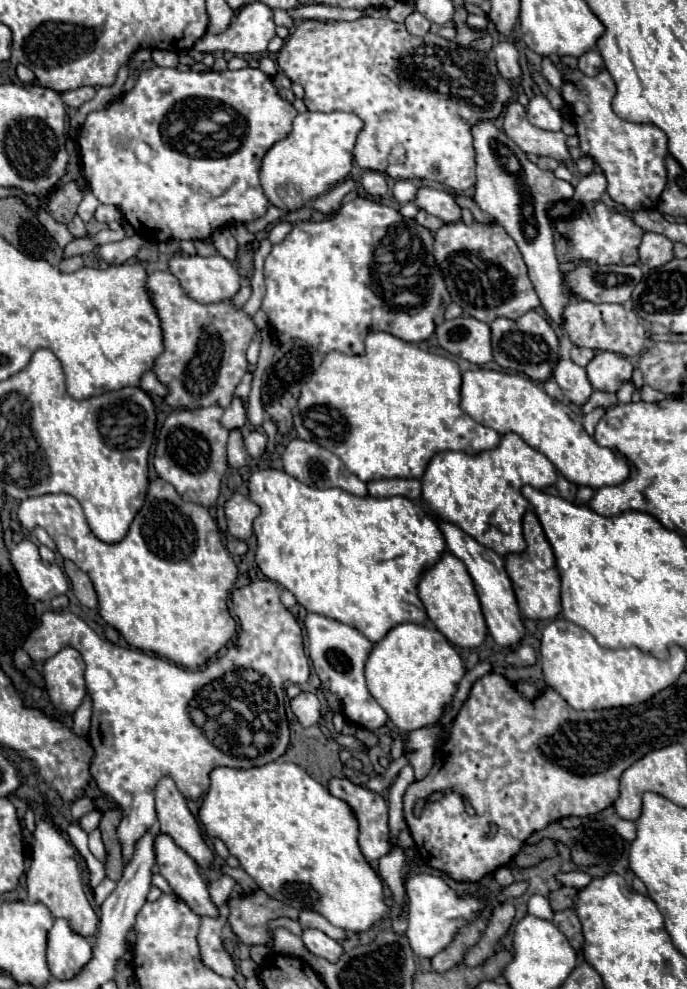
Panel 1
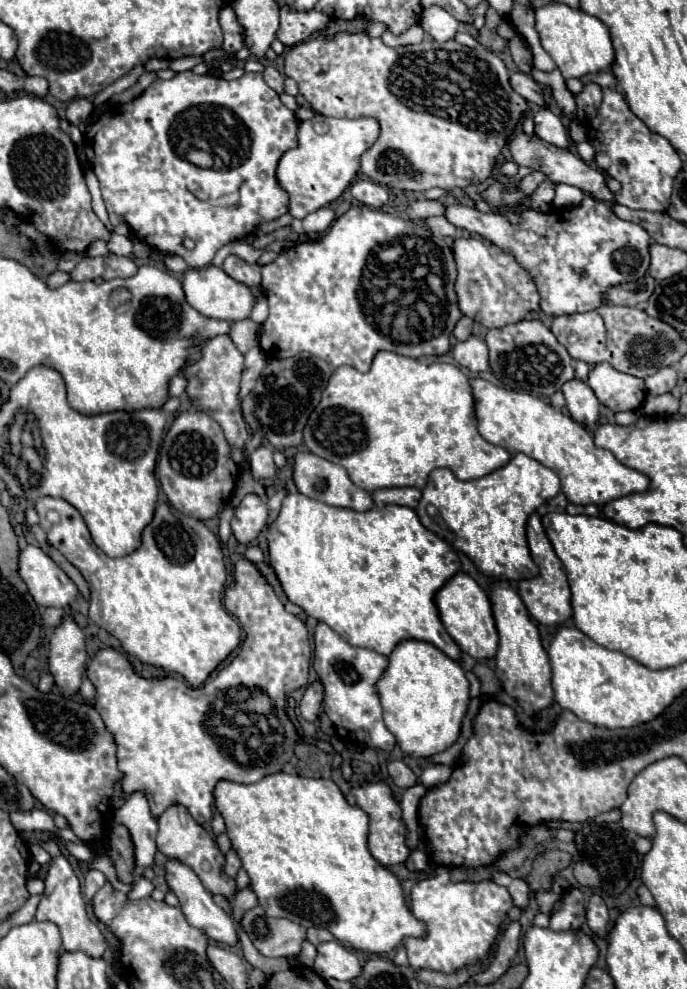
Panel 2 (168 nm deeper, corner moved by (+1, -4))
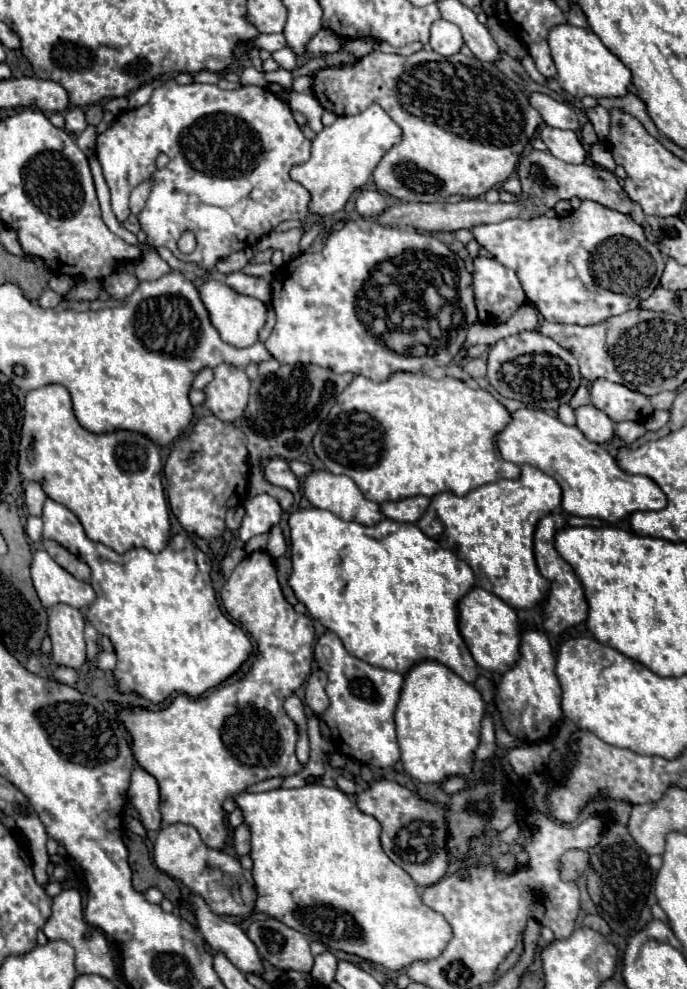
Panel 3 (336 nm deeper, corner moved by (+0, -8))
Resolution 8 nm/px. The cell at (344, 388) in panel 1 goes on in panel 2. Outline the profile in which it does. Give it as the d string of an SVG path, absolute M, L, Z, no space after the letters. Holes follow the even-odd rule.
M378 352L366 374L350 366L342 366L332 374L320 406L312 412L304 428L304 444L310 452L316 452L316 456L324 456L324 460L344 466L350 480L368 492L396 486L414 486L422 490L434 468L450 468L458 480L466 482L488 476L508 464L512 456L504 448L486 442L476 426L472 388L458 366L440 362L422 364L394 352Z

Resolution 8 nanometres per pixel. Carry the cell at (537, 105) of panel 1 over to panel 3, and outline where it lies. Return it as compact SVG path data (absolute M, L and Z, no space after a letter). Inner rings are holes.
M547 124L539 126L539 138L547 144L547 150L569 164L581 164L585 162L587 152L583 150L577 134L573 130L559 130Z

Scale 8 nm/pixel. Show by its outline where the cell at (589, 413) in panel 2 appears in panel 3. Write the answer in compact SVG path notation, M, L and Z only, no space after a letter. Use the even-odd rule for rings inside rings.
M593 404L575 408L575 418L577 418L577 428L581 428L581 432L589 440L593 440L597 444L611 440L613 420L607 414L603 414L599 408L595 408Z

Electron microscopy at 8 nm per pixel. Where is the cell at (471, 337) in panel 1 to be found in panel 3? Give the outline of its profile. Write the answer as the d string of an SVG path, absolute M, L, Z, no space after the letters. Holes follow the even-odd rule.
M471 358L465 362L465 372L469 372L473 378L481 378L487 374L487 362L483 358Z

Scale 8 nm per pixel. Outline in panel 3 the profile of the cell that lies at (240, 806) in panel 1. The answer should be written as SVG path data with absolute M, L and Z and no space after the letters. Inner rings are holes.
M307 784L303 788L277 788L277 790L269 790L269 792L261 792L261 794L253 794L253 792L241 792L235 796L235 804L241 808L243 812L243 822L249 826L251 830L251 860L253 860L253 880L255 880L255 890L257 890L257 900L255 900L255 908L253 912L261 912L267 916L273 916L275 920L283 922L285 926L305 934L309 940L319 940L321 944L325 944L329 950L343 950L347 954L357 954L373 964L381 964L389 970L403 970L407 968L413 960L431 960L437 958L445 944L449 942L451 936L451 928L445 922L445 918L437 912L433 912L431 908L427 908L419 894L417 894L417 886L413 882L413 878L395 862L391 862L385 852L381 850L379 844L379 832L381 826L379 822L369 816L363 814L355 802L349 800L349 796L345 792L341 792L339 788L329 788L323 784Z

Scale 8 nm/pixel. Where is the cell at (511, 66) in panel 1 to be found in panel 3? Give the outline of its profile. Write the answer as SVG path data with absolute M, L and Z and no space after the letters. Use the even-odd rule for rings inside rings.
M527 92L529 104L541 114L541 118L545 120L545 124L553 126L553 128L563 128L563 130L577 130L579 128L579 120L577 114L563 102L557 102L545 94L539 92Z

